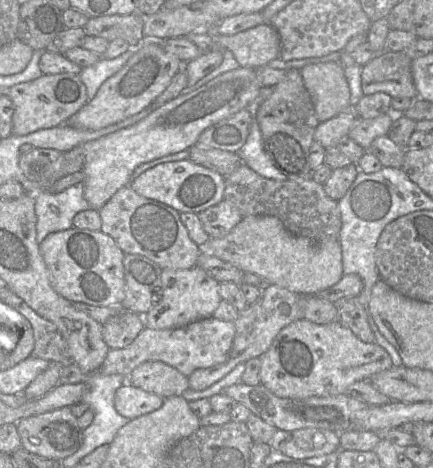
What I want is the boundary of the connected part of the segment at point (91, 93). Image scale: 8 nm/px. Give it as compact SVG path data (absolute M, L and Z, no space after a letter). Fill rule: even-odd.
M130 47L127 51L116 58L100 59L92 66L82 68L78 74L81 81L86 86L87 99L92 100L100 86L114 74L116 74L131 58L134 53L134 48Z

